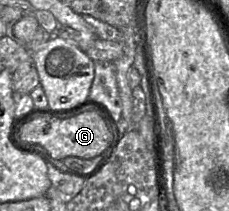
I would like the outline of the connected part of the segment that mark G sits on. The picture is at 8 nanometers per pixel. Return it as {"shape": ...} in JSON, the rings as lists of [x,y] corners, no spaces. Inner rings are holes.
{"shape":[[[88,111],[67,119],[35,118],[22,127],[19,138],[25,145],[40,146],[52,160],[64,161],[67,157],[98,159],[111,142],[111,130],[97,112]]]}

